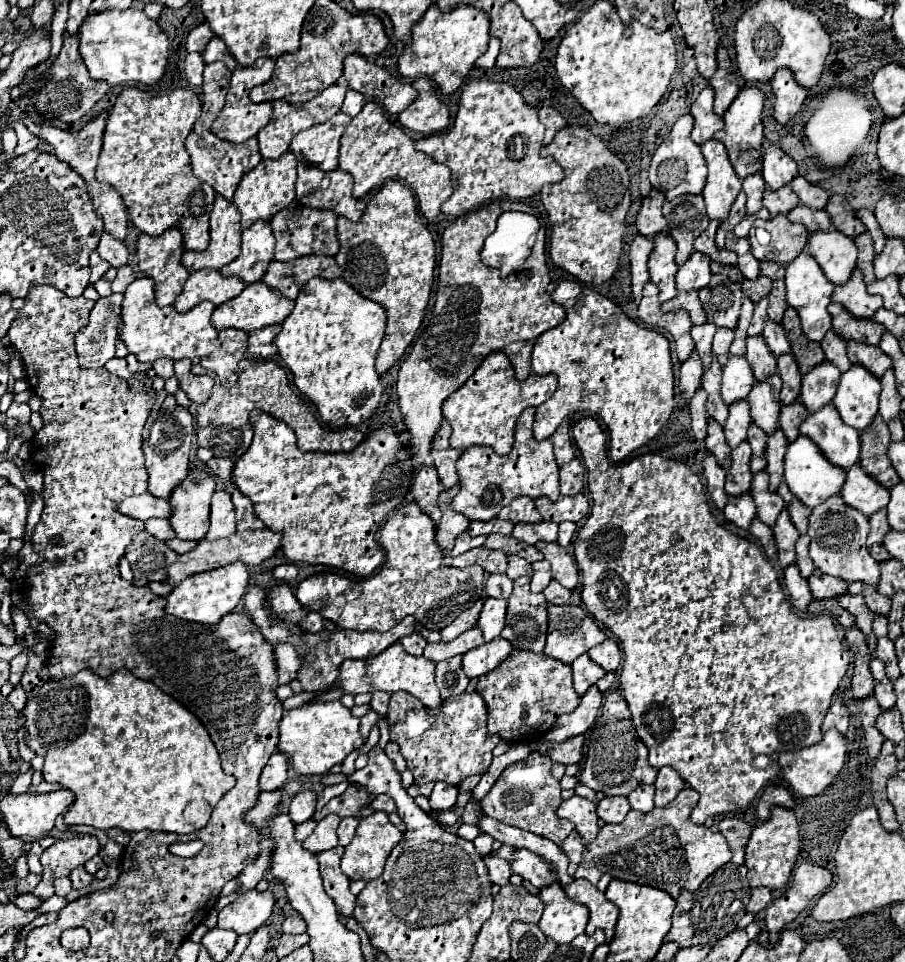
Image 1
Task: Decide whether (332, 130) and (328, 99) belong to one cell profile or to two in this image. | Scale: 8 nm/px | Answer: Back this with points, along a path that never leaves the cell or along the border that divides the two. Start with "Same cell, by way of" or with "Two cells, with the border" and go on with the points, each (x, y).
Two cells, with the border (289, 152), (290, 143), (298, 133), (310, 129), (314, 125), (326, 123), (326, 121), (335, 117), (341, 110)

